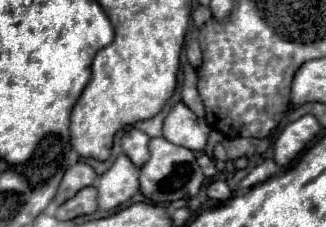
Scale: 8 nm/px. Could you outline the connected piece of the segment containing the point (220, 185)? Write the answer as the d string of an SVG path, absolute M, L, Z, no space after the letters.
M215 180L209 188L207 188L207 196L215 198L215 200L227 200L231 196L231 190L227 186L227 182L223 180Z

